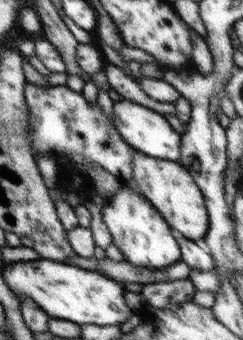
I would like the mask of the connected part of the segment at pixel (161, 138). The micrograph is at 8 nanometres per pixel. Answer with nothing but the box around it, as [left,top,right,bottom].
[113,100,181,162]

